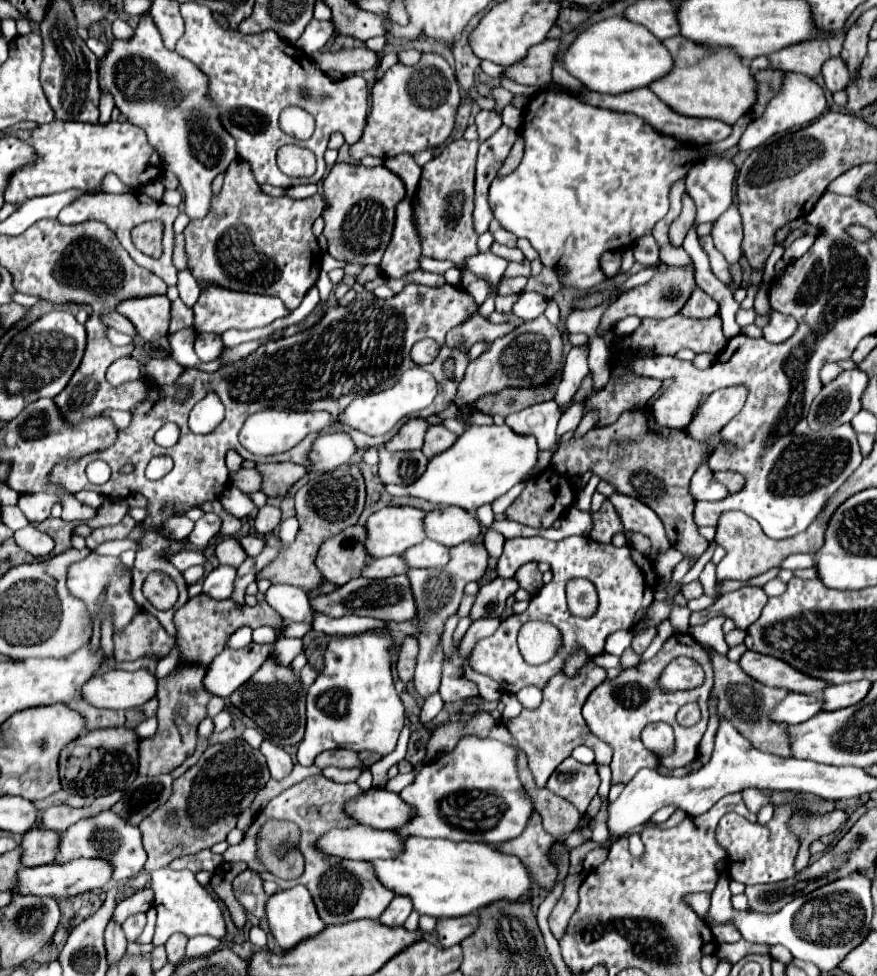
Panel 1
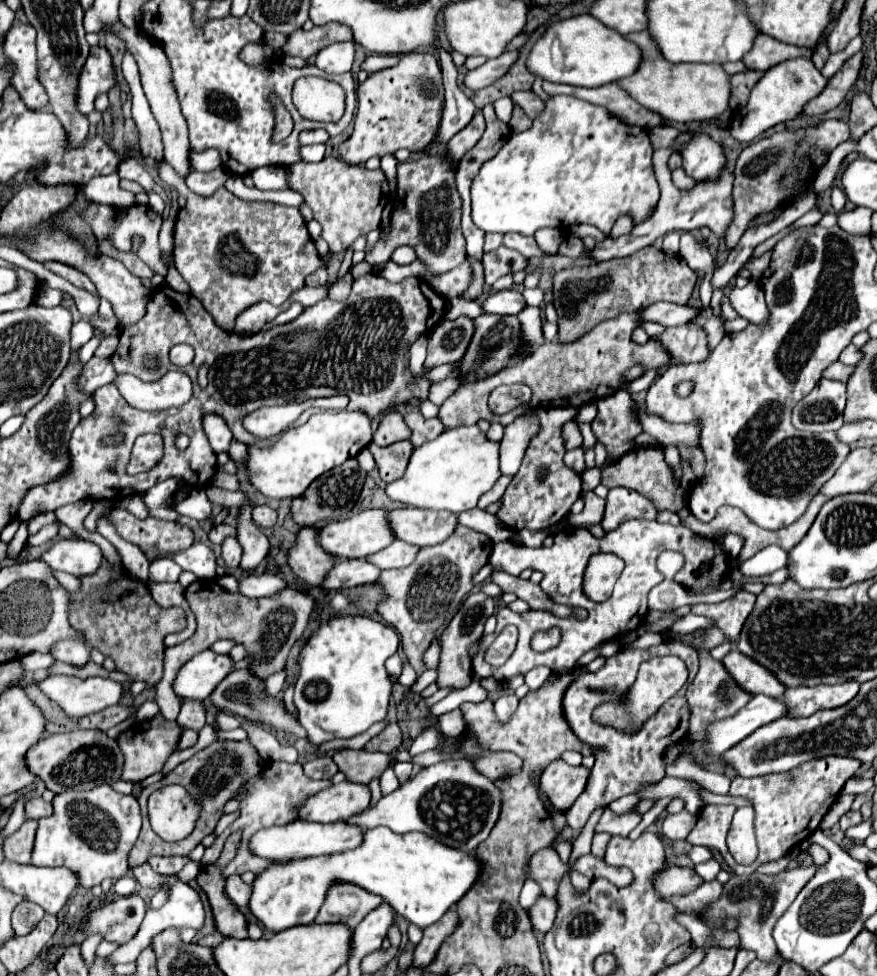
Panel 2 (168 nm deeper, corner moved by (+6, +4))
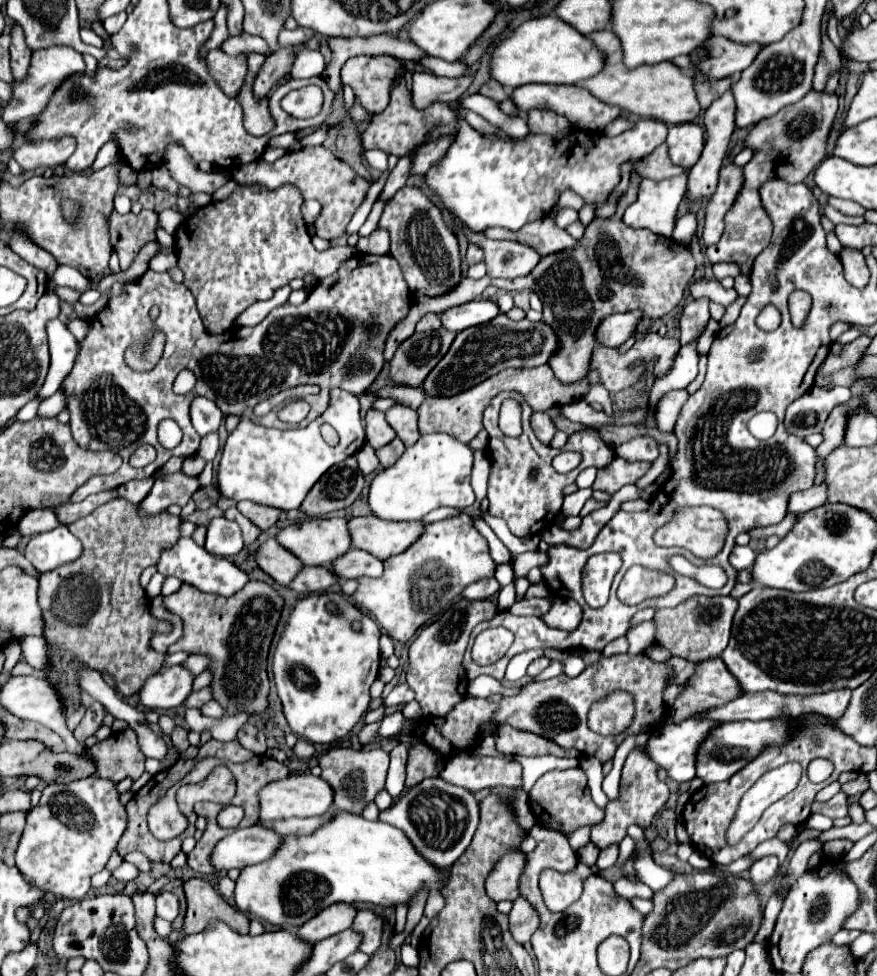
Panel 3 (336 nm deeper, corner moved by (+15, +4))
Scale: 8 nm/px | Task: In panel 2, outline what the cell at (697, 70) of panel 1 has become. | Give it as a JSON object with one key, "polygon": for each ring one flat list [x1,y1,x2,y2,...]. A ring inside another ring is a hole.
{"polygon":[[634,32,626,36,642,48,642,64,636,74,626,80,618,80,618,84,644,108,660,114,666,122,686,124,686,122,704,122,718,118,720,114,730,110,730,76,717,63,671,63,654,48,654,40,650,40,648,32]]}

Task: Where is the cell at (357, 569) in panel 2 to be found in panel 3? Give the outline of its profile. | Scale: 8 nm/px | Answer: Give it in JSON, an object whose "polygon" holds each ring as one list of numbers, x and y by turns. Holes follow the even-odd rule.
{"polygon":[[303,568,295,580,289,584,291,590,297,594,309,594,309,592,323,592,329,590,333,584,341,582,329,568]]}

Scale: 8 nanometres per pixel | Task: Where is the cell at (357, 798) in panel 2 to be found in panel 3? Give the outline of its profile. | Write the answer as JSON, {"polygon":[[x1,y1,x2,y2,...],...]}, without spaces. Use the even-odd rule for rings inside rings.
{"polygon":[[291,774,285,780,277,780,273,784,267,784,259,792,259,818,261,820,283,820,291,816,307,818,307,816,319,816,325,814,333,804,333,788,323,780,315,778,313,774]]}

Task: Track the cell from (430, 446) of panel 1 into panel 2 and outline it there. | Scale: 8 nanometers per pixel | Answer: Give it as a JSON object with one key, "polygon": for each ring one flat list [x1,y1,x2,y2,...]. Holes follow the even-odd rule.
{"polygon":[[420,412,408,414,408,416,404,416,404,420,406,420,406,424,408,424,410,430,412,430,410,442,414,444,414,448,418,448,418,446,424,444,424,442,430,442,430,440,438,438,438,436,446,430,444,424,442,424,438,418,428,420,428,418,424,418]]}

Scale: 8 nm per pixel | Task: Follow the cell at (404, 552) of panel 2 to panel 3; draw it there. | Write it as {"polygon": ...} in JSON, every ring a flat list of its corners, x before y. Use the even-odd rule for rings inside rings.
{"polygon":[[349,550,349,552,345,552,345,556,339,556,337,560,333,560,333,566,329,566,329,568,341,580,361,578,361,576,377,578,383,574,383,562,365,550]]}

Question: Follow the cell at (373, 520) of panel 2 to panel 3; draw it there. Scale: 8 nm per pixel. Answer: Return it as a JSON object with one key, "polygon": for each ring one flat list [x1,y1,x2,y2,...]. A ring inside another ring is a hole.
{"polygon":[[311,518,311,520,297,520,281,528,275,540,293,552,303,566,329,566,335,558,343,556,351,548,351,538,347,530,347,518]]}

